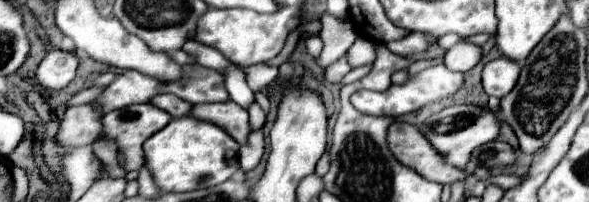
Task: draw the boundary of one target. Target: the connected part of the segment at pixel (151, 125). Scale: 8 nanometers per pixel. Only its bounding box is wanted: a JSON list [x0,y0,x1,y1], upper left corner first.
[102,103,170,171]

